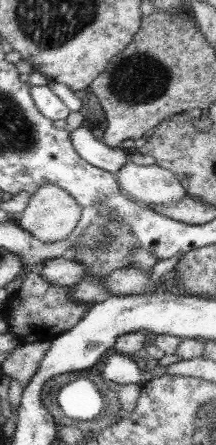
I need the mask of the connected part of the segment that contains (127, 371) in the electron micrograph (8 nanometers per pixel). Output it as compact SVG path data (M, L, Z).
M114 353L106 357L102 367L102 377L122 385L139 384L166 374L166 366L156 366L152 370L140 369L131 356Z

